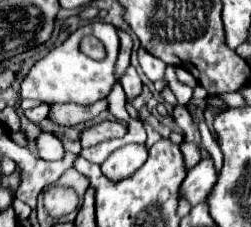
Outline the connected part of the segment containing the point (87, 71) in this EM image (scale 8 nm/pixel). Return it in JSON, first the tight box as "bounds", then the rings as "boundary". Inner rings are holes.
{"bounds":[22,21,120,105],"boundary":[[[94,21],[86,27],[80,27],[62,45],[54,47],[50,53],[46,53],[40,61],[36,61],[32,65],[32,69],[28,71],[28,75],[22,81],[22,97],[36,99],[36,101],[48,103],[48,105],[56,105],[56,103],[92,105],[100,99],[106,99],[112,85],[116,83],[114,63],[116,63],[118,49],[120,49],[120,37],[118,37],[118,29],[114,25],[104,23],[104,21]],[[86,35],[94,35],[102,41],[102,45],[106,47],[104,61],[94,61],[80,51],[80,41]]]}

